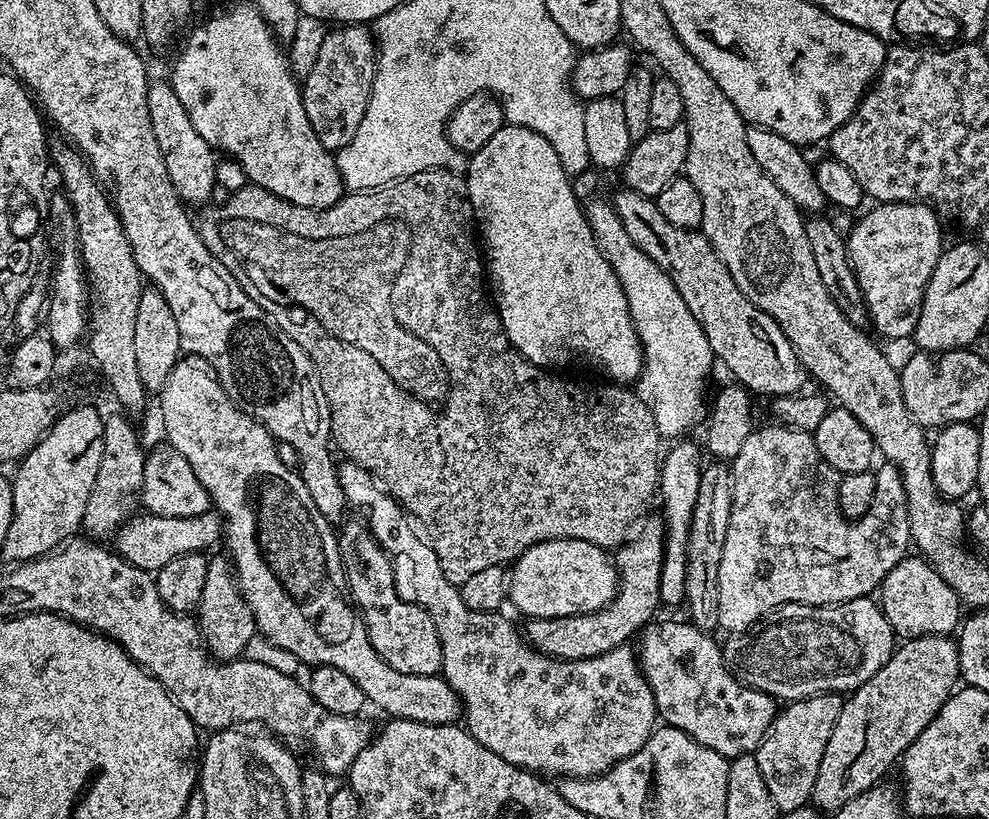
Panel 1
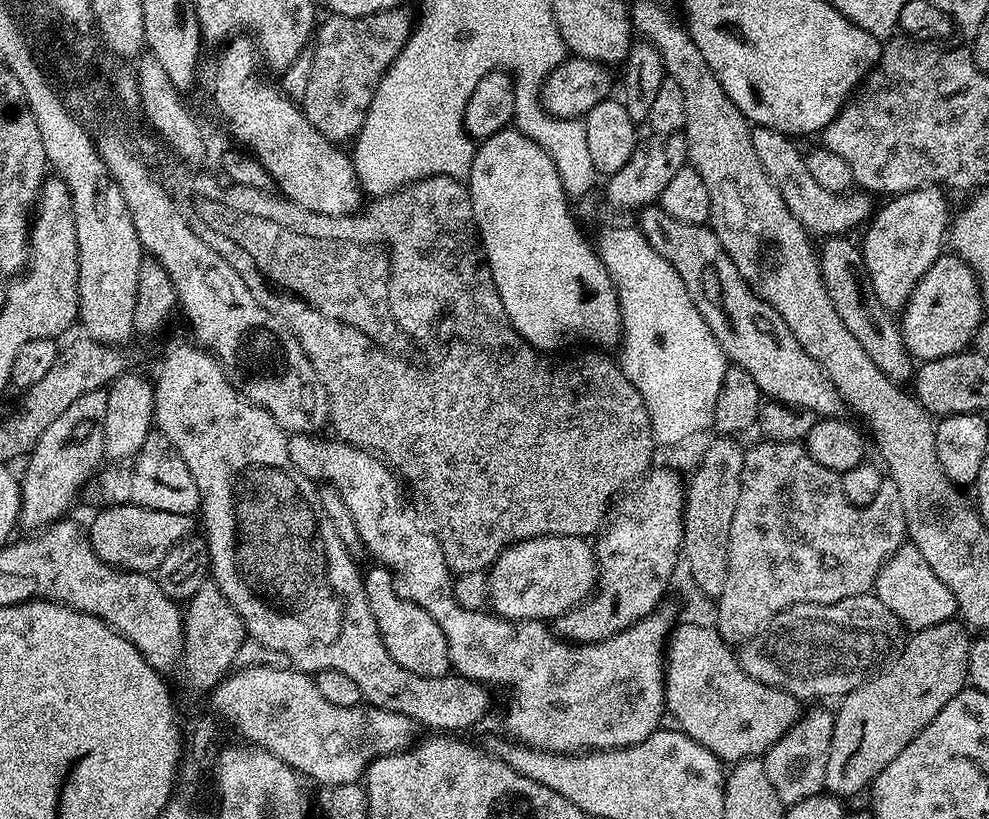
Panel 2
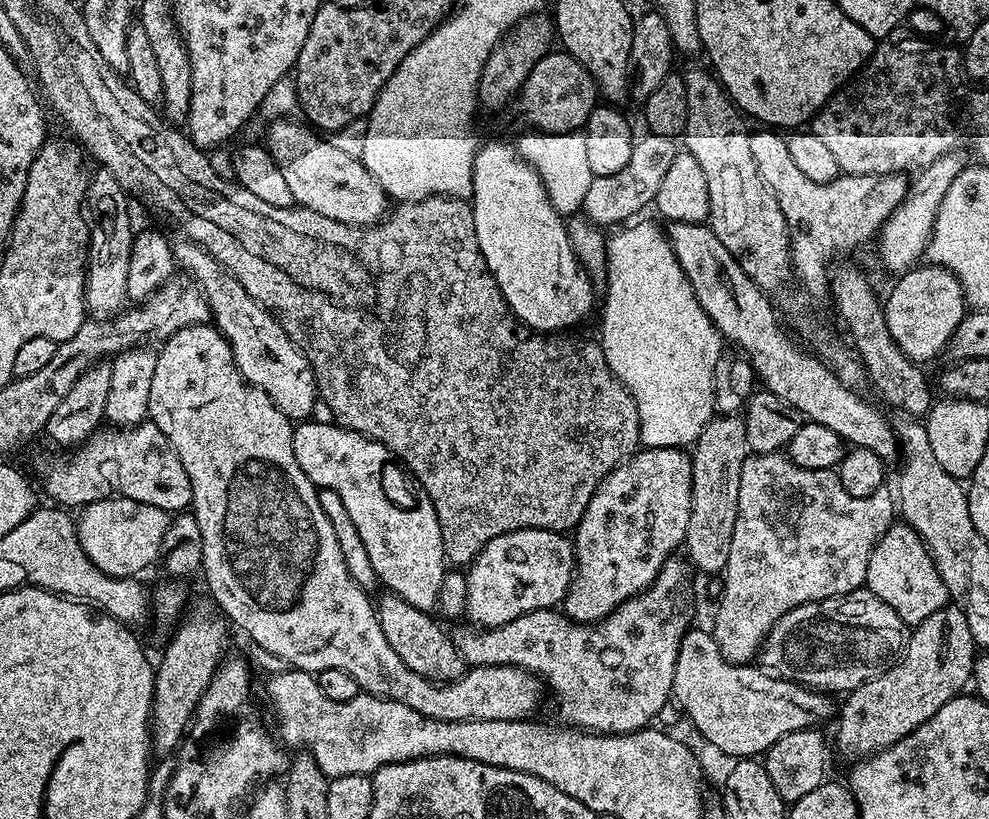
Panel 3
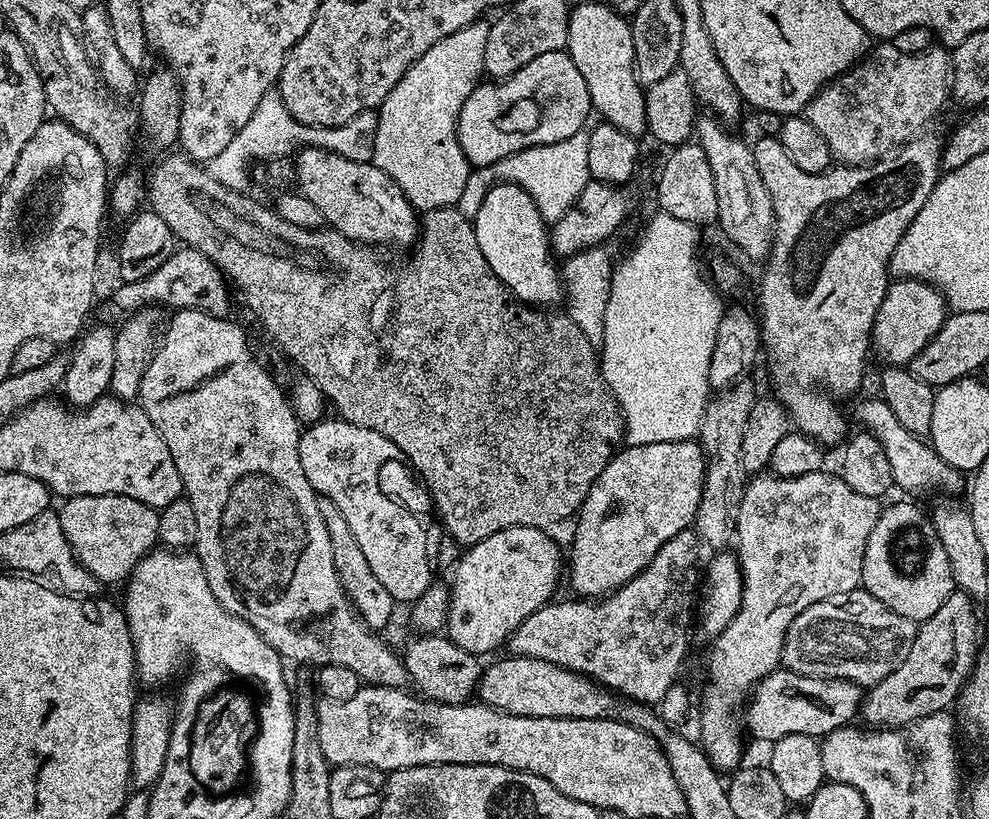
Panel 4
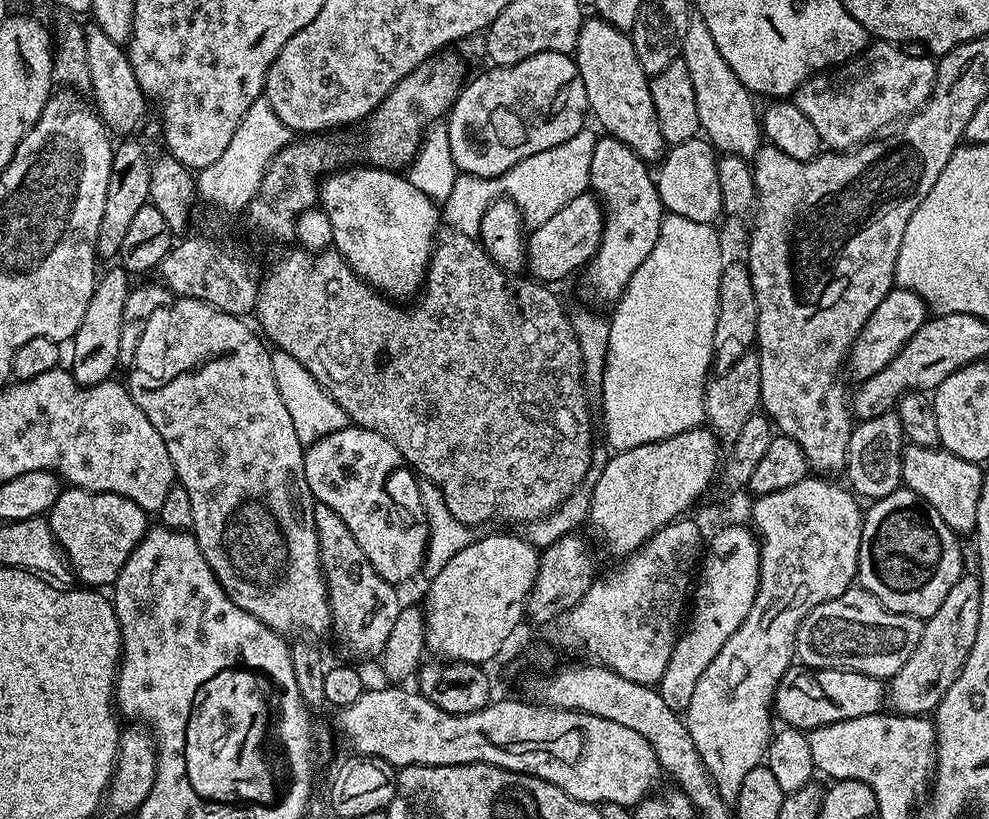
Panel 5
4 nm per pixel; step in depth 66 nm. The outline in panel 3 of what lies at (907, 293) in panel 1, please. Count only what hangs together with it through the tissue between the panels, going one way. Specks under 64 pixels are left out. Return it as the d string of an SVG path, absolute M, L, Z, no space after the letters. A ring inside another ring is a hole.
M957 146L950 149L942 158L938 158L928 168L923 169L919 173L917 180L913 179L910 184L910 191L906 199L894 210L894 214L890 214L890 218L885 222L884 227L878 233L878 241L880 240L880 260L895 274L903 274L910 268L917 267L916 260L925 255L928 239L932 236L932 227L934 226L934 218L938 214L938 206L942 206L942 198L946 198L946 190L950 190L950 182L954 182L954 178L958 178L958 174L962 174L962 170L969 167L968 152L964 146Z

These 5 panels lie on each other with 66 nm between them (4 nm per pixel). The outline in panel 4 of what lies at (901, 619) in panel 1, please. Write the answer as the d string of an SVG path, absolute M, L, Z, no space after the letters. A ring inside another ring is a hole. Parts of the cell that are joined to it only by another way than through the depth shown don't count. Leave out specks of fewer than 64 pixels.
M900 500L883 509L874 522L874 530L870 530L870 538L866 542L866 554L862 562L862 588L878 602L882 602L894 614L902 614L902 618L923 622L935 614L938 606L950 598L954 590L952 583L952 571L950 570L950 558L946 558L946 550L934 530L929 513L923 512L916 504L908 500Z

